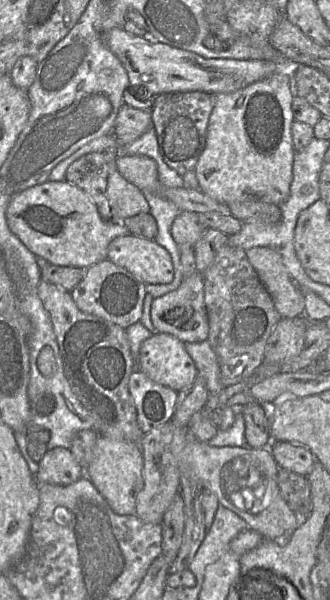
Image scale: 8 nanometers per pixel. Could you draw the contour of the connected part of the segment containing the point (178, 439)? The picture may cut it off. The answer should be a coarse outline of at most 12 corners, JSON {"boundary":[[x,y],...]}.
{"boundary":[[168,422],[143,435],[136,516],[162,524],[183,469],[264,539],[302,521],[269,447],[214,447]]}

